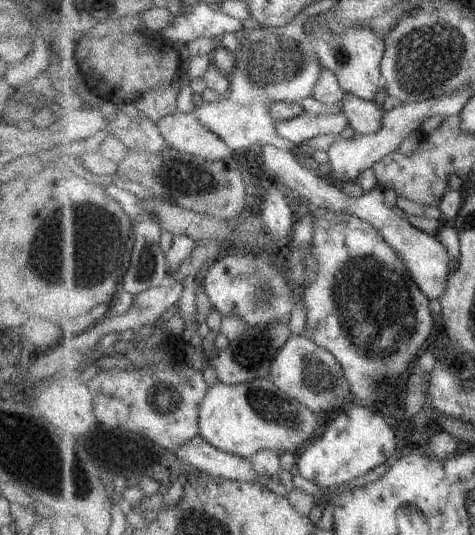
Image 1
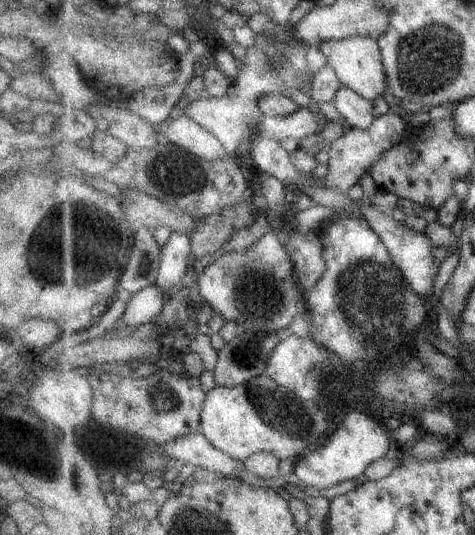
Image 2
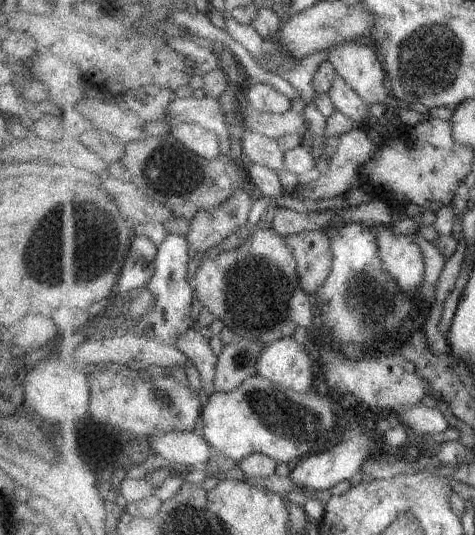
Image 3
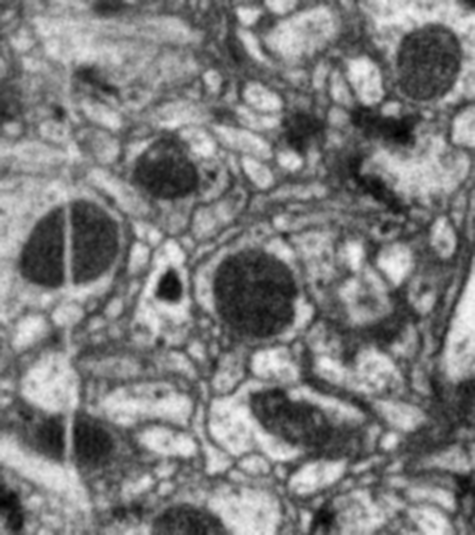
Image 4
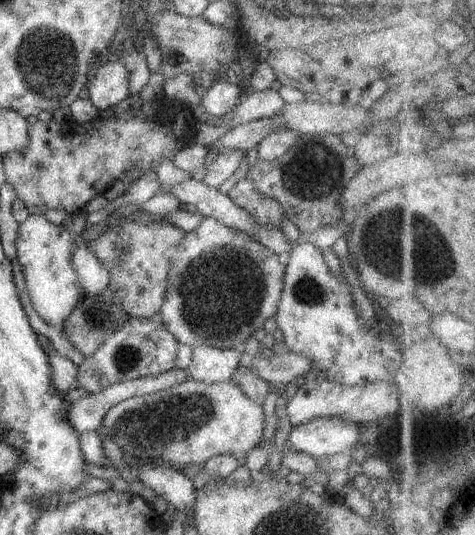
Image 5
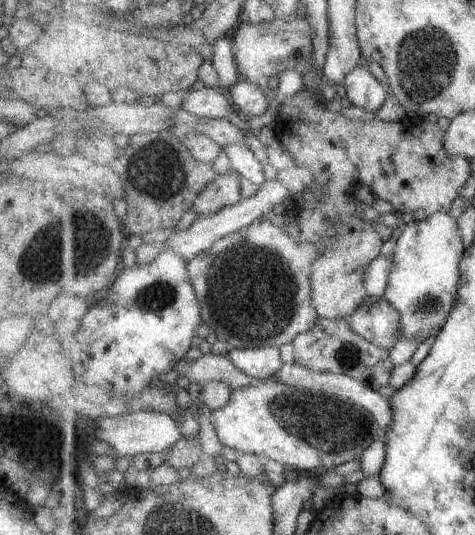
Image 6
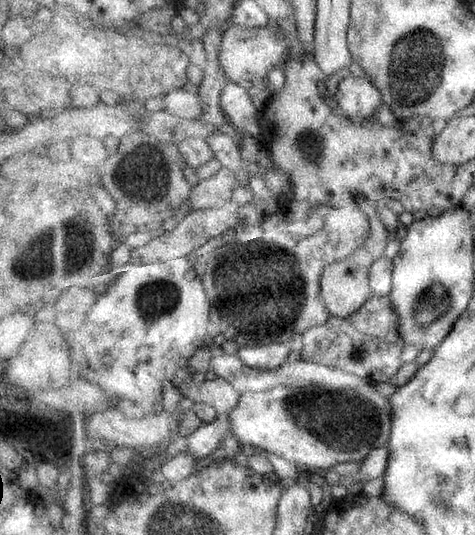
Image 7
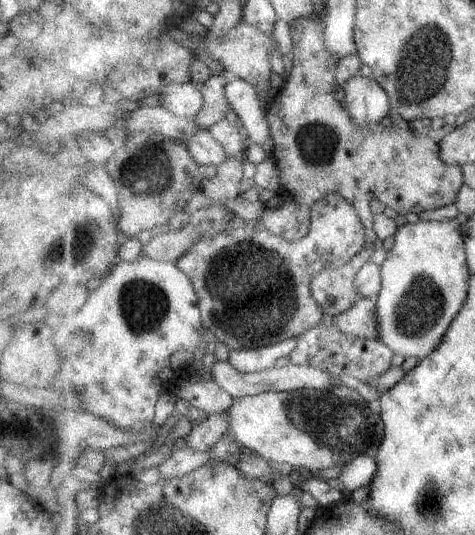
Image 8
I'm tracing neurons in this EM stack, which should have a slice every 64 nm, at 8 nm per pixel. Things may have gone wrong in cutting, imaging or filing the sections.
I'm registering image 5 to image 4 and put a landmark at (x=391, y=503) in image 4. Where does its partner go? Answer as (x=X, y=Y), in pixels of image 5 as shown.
(x=83, y=503)

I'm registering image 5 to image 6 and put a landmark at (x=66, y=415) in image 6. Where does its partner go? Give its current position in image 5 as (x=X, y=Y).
(x=408, y=415)

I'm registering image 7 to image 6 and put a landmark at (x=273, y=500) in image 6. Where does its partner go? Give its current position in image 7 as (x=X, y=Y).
(x=282, y=497)

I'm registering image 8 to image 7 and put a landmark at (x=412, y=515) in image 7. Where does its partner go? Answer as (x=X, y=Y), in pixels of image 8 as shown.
(x=403, y=518)

